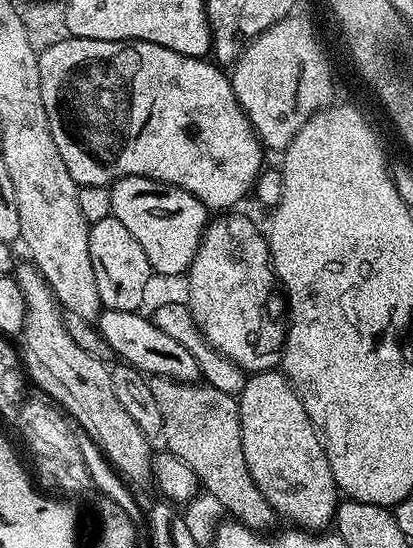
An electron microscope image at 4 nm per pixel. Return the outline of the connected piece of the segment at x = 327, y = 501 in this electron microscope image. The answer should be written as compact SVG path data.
M261 370L253 373L245 381L243 390L238 395L240 403L240 431L242 432L242 452L246 456L246 464L250 468L250 476L254 476L254 484L262 492L262 496L271 504L281 519L289 518L291 525L309 532L320 532L324 526L333 521L338 505L338 491L332 469L328 463L328 453L316 426L310 420L306 408L302 408L302 400L296 390L288 383L283 373L276 370Z

